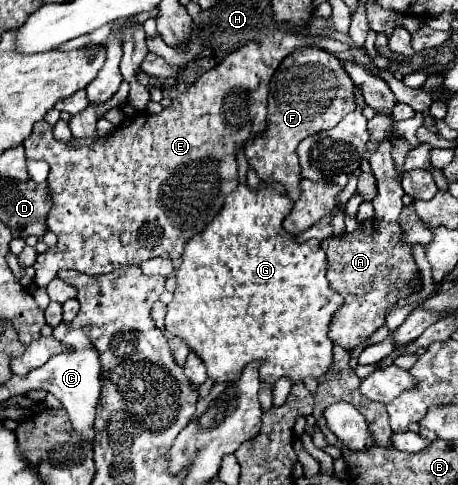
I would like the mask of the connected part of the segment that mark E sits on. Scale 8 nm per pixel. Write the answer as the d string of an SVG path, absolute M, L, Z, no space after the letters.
M276 30L268 38L258 38L256 42L226 54L216 68L204 72L182 96L174 100L172 106L164 108L160 114L150 116L136 112L130 118L130 124L116 128L104 144L98 142L86 148L70 148L68 142L60 142L52 136L50 124L44 120L36 122L32 134L22 142L22 146L28 160L46 160L50 164L48 186L54 206L46 222L48 230L58 236L56 250L48 250L36 258L36 286L48 286L62 268L96 276L112 272L118 266L138 266L158 256L178 260L186 242L212 222L212 218L222 210L224 198L236 190L236 152L246 140L266 130L266 98L272 74L292 50L310 44L332 54L346 52L350 48L350 44L342 44L332 38L304 38L300 34Z

